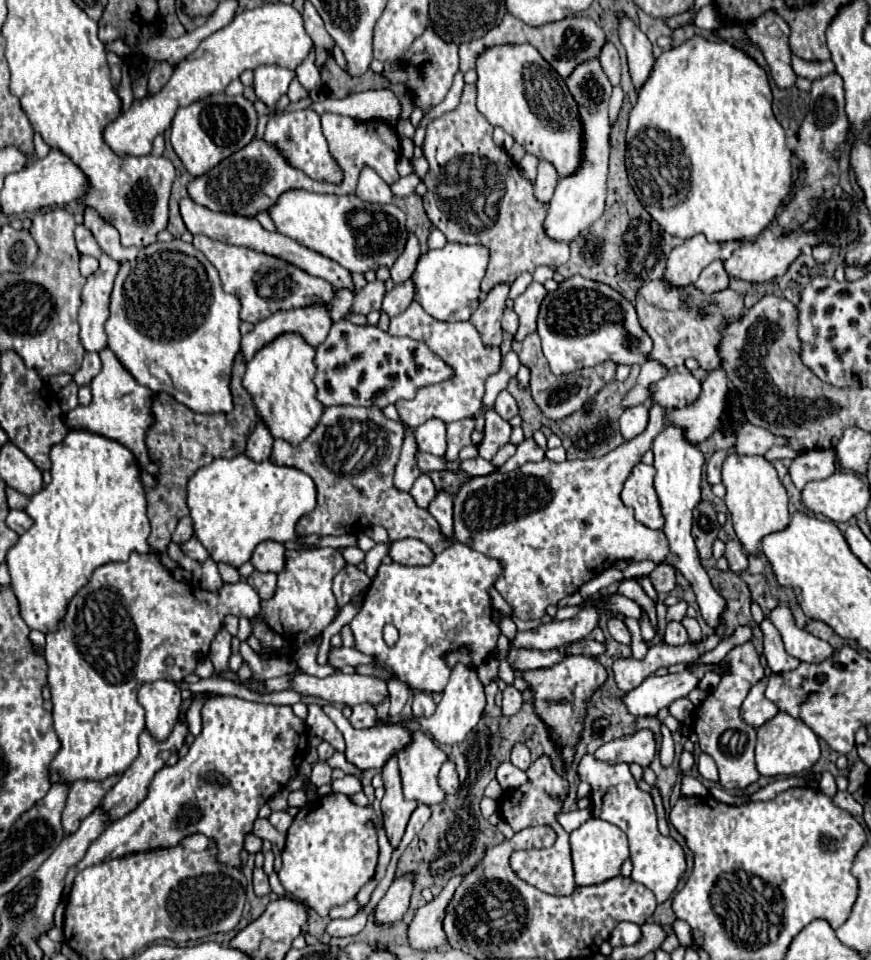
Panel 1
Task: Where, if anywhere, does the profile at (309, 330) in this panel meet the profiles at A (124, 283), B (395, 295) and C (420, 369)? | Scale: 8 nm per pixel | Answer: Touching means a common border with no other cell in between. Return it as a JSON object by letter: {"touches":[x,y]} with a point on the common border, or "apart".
{"A":{"touches":[240,343]},"B":"apart","C":{"touches":[326,336]}}

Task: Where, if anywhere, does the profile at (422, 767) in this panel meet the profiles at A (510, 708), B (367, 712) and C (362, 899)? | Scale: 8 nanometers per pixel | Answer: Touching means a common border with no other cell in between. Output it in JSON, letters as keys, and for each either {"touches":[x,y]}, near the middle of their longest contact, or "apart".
{"A":"apart","B":"apart","C":"apart"}

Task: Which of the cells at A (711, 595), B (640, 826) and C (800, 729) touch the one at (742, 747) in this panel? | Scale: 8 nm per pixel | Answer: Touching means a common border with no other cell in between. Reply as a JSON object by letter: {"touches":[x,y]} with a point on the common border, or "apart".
{"A":"apart","B":"apart","C":{"touches":[754,754]}}

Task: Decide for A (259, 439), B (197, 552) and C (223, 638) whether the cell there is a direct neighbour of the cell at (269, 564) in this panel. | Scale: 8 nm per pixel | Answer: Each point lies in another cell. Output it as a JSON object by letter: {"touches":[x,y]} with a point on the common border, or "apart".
{"A":"apart","B":"apart","C":"apart"}

